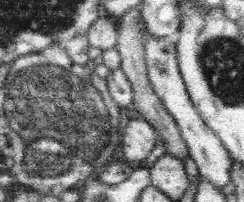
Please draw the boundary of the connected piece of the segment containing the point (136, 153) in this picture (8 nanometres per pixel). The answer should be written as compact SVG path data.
M145 118L128 120L123 129L122 146L124 156L130 165L139 166L152 153L158 143L158 133Z

